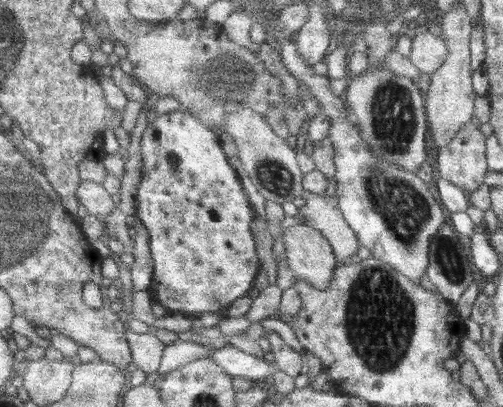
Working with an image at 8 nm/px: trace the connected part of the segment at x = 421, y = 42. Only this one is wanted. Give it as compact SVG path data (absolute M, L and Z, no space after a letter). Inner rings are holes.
M427 31L413 36L408 58L425 79L437 71L445 59L446 53L443 40Z

